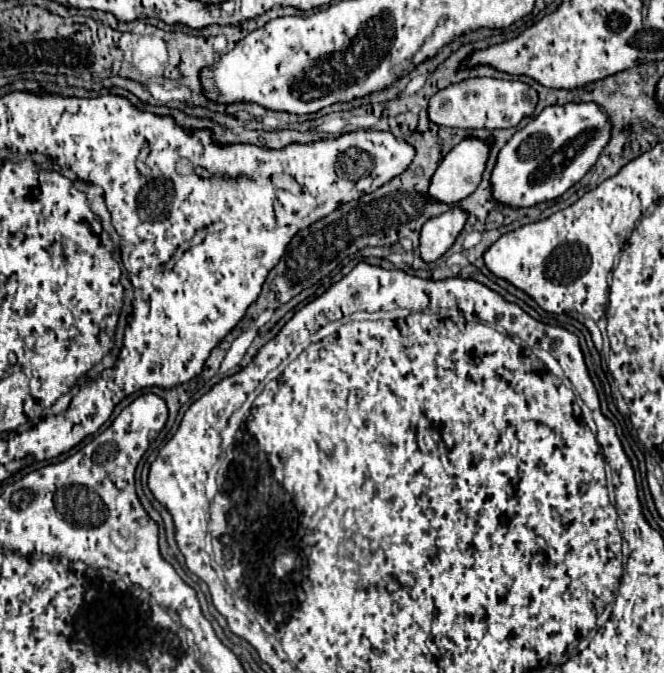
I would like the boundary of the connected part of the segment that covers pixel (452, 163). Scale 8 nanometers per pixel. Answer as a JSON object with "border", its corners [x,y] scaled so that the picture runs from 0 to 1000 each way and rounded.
{"border":[[[703,205],[688,214],[661,244],[646,288],[673,303],[703,294],[724,273],[739,217],[721,205]]]}

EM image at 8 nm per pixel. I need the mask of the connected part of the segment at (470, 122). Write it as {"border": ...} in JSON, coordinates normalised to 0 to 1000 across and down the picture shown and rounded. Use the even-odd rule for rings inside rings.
{"border":[[[703,116],[661,134],[646,149],[646,175],[661,187],[679,190],[773,190],[788,175],[806,166],[812,152],[809,134],[785,119],[748,119],[748,116]]]}

